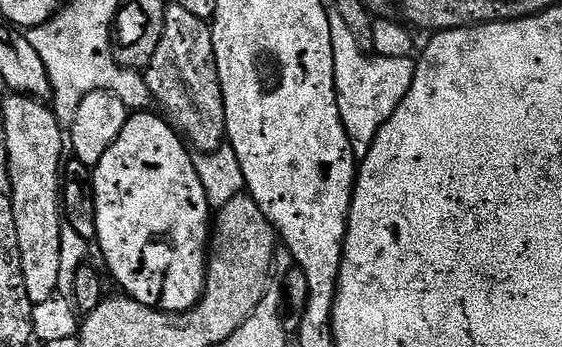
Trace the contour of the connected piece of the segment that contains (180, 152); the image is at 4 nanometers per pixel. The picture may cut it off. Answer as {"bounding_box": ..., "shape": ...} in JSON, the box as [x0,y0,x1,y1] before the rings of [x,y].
{"bounding_box":[93,112,212,313],"shape":[[[131,112],[116,143],[112,143],[112,147],[104,151],[104,159],[93,166],[96,246],[125,296],[165,313],[183,313],[200,300],[206,289],[212,209],[210,213],[210,201],[206,198],[208,187],[200,183],[187,142],[165,116],[155,113]]]}

